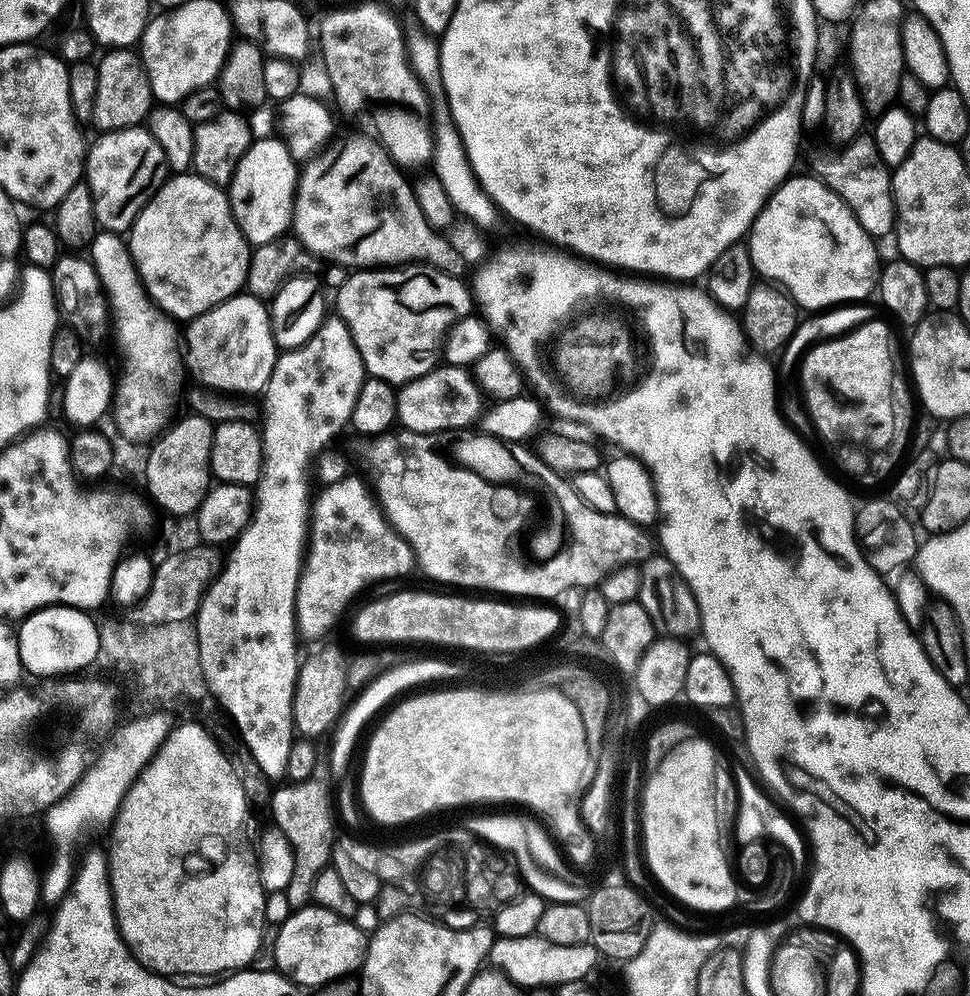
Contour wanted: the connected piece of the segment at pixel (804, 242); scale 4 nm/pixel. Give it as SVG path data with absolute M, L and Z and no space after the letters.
M793 175L773 192L756 216L746 237L752 265L765 281L775 282L801 309L828 310L833 306L867 301L878 284L882 260L876 257L877 241L854 218L850 206L823 179Z

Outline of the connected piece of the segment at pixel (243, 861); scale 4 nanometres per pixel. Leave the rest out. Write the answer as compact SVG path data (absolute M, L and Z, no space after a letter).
M180 724L162 742L154 758L142 770L142 774L130 786L124 795L124 801L116 811L116 819L110 825L112 841L106 847L108 858L108 881L112 887L112 908L116 911L116 925L120 927L120 937L140 961L140 965L169 978L216 978L221 974L231 974L244 970L256 956L260 943L264 940L264 898L265 888L260 881L257 849L253 837L248 837L248 796L244 793L244 784L236 773L234 765L228 761L220 744L200 724Z

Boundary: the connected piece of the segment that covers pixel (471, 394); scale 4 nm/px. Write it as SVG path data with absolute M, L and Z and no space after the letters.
M445 363L414 378L408 384L399 385L396 394L396 419L401 429L427 434L448 432L451 428L468 430L482 415L480 400L482 401L482 393L473 373L467 367Z

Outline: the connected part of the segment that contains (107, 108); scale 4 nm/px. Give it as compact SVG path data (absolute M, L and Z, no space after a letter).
M113 48L99 57L98 94L94 94L94 110L91 123L100 127L101 133L117 132L123 128L143 125L154 107L152 87L144 69L144 63L132 48Z

